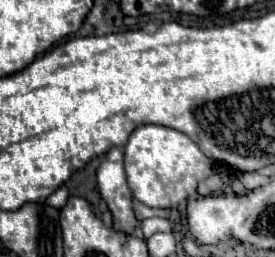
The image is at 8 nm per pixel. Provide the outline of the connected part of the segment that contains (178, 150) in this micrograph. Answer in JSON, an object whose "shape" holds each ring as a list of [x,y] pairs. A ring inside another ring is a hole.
{"shape":[[[138,126],[124,146],[124,172],[134,198],[150,208],[176,208],[196,196],[196,184],[210,176],[214,160],[206,158],[198,146],[182,132],[166,126]]]}

